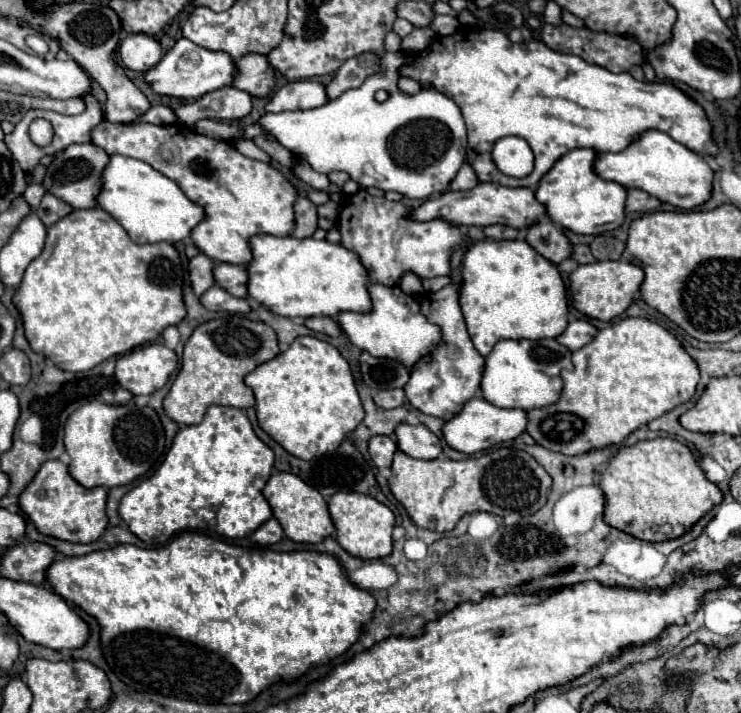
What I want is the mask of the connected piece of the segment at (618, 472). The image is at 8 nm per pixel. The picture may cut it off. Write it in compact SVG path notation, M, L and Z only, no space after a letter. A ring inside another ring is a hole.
M659 437L621 449L603 471L599 487L605 493L605 523L643 541L669 541L691 527L723 501L723 491L711 483L695 453L677 439Z

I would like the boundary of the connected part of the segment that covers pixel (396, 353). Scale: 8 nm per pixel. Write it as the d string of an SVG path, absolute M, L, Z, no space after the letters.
M371 285L371 297L371 313L339 313L339 327L359 349L369 351L373 357L387 357L399 361L411 371L411 365L415 365L415 361L419 361L423 353L427 353L427 357L431 355L431 345L435 345L435 339L439 339L439 325L431 325L431 321L423 317L419 301L413 295L403 293L399 285Z

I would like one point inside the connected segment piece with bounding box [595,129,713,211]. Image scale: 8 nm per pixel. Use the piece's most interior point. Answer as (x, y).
(656, 163)

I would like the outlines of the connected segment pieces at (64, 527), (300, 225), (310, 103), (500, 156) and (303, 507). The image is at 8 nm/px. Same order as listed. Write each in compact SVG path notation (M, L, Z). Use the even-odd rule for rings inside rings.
M59 459L45 461L35 475L35 479L27 485L27 489L19 497L21 509L29 515L29 519L37 525L43 535L51 535L57 539L73 541L73 543L93 543L101 537L107 527L107 489L93 487L87 489L79 485L67 471L65 463Z
M299 197L295 201L295 231L293 231L293 237L311 237L315 231L317 231L317 205L311 203L307 197Z
M295 81L287 83L267 103L267 111L295 111L295 109L315 109L329 103L327 89L319 81Z
M507 136L501 138L493 147L494 163L511 177L525 177L533 169L533 153L527 141L521 137Z
M293 473L271 475L263 489L263 495L267 497L267 501L273 509L273 515L277 517L277 521L281 523L281 527L289 539L293 539L297 543L319 543L335 531L323 495L315 487L307 485L303 479L295 477Z

